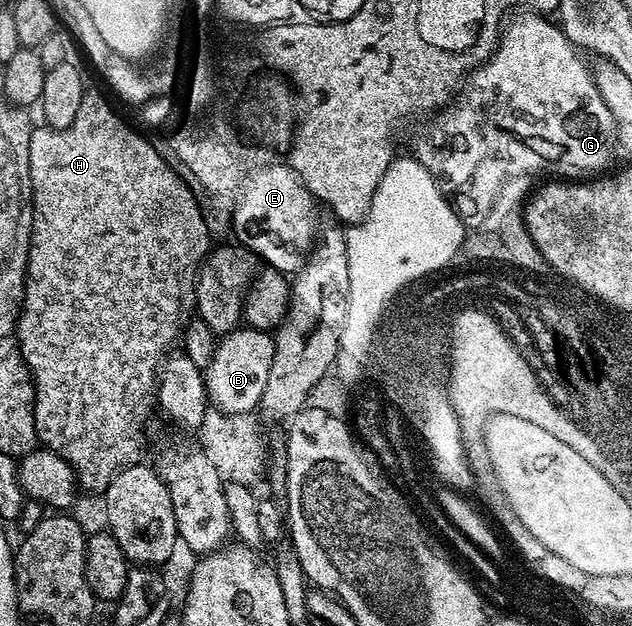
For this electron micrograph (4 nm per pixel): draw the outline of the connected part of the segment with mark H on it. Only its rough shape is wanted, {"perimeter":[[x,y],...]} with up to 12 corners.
{"perimeter":[[85,87],[30,134],[37,441],[144,457],[210,233]]}

